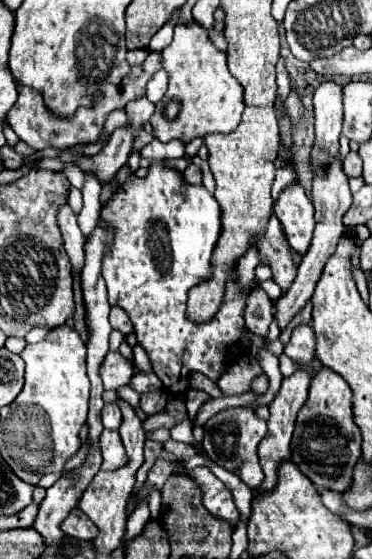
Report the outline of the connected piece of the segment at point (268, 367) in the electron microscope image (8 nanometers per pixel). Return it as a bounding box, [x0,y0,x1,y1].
[250,342,282,410]

